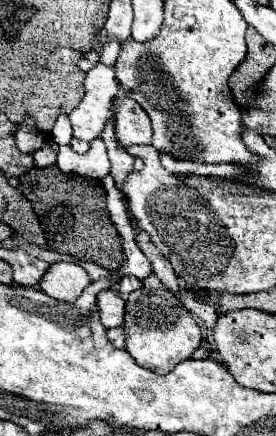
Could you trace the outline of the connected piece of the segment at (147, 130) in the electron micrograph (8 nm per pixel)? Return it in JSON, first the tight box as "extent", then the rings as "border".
{"extent":[115,98,151,146],"border":[[[119,98],[115,112],[115,132],[121,146],[151,144],[151,120],[145,110],[129,98]]]}

